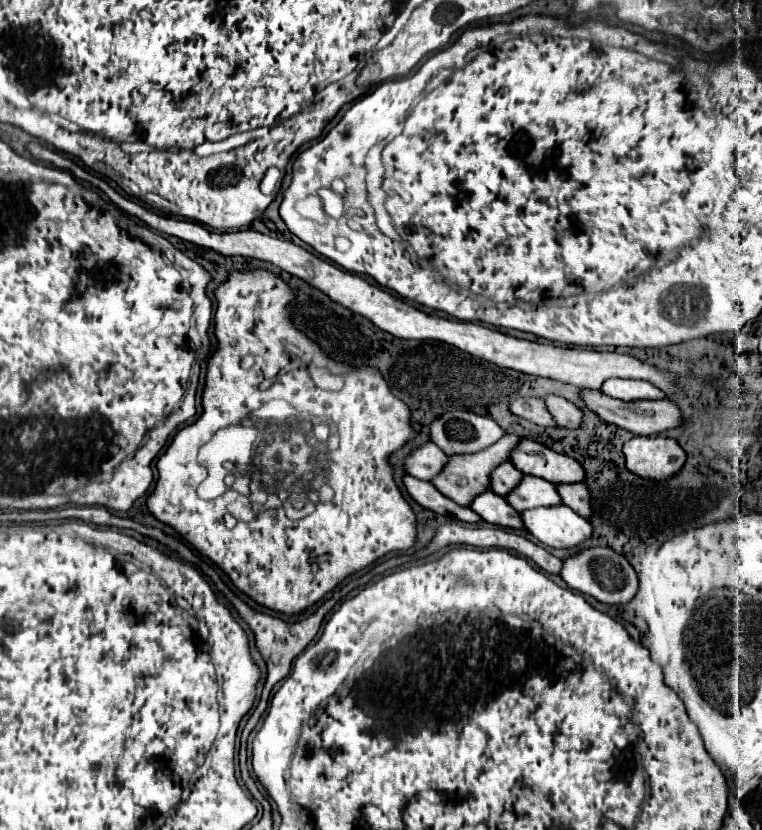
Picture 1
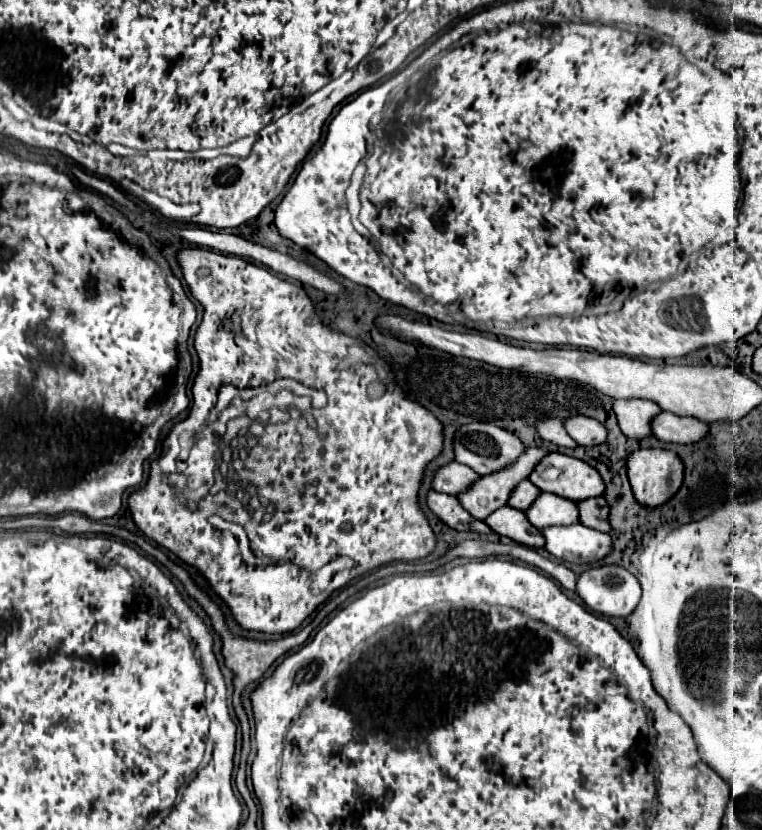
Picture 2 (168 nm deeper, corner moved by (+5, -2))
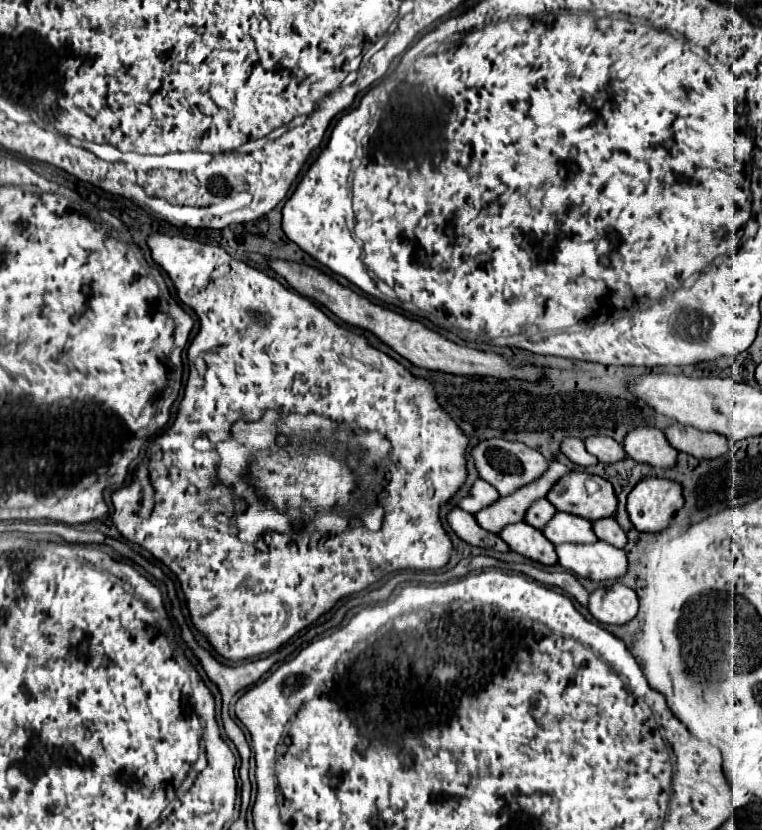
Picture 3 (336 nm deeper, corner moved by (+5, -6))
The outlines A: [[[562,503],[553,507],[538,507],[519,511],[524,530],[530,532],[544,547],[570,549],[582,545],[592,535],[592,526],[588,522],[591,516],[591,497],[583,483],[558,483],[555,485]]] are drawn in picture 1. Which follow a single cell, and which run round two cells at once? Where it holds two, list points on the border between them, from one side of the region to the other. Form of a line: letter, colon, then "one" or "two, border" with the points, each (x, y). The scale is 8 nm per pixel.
A: two, border (562, 503), (565, 503), (573, 511), (587, 519)

